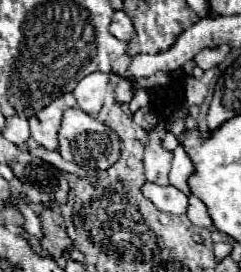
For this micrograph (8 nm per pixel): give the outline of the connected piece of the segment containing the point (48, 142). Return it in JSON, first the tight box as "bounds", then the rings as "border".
{"bounds":[30,94,76,150],"border":[[[68,94],[68,96],[56,98],[48,108],[42,108],[36,116],[30,118],[32,138],[46,150],[58,150],[56,136],[60,128],[60,116],[66,108],[74,108],[74,106],[76,106],[76,98]]]}

